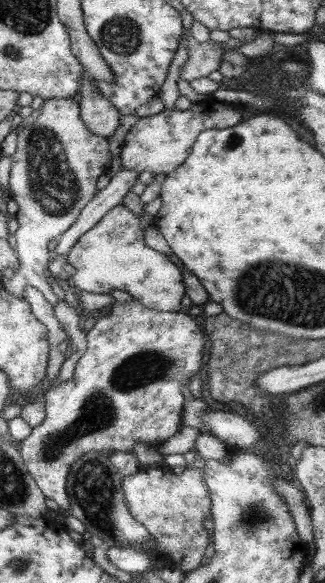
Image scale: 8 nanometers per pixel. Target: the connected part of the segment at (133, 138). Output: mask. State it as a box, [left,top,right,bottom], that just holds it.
[120,98,239,175]

